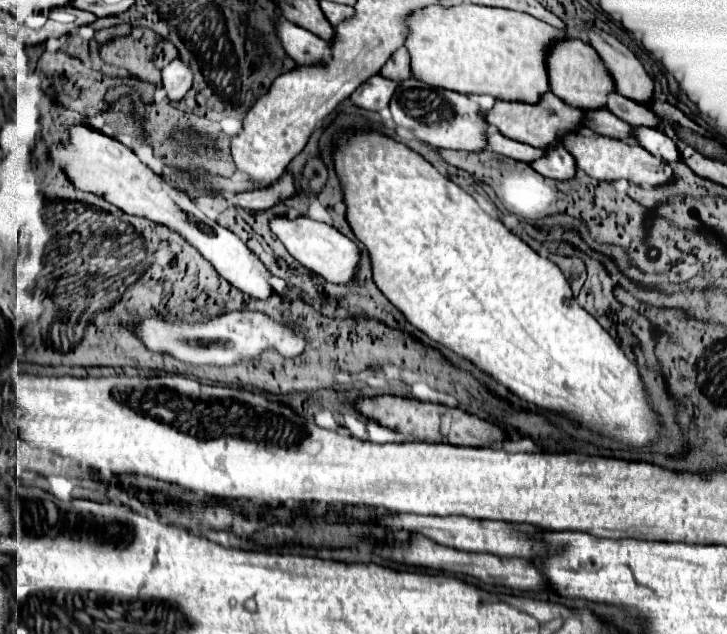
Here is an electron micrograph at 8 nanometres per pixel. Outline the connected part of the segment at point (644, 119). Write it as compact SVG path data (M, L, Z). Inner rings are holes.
M616 92L608 96L608 110L614 116L618 116L620 120L628 122L630 126L648 126L648 128L660 130L660 122L656 122L656 114L652 114L652 110L648 110L646 106L636 104Z

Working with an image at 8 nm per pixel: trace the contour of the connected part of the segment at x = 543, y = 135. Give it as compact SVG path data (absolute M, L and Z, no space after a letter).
M552 92L544 94L542 100L538 104L524 104L524 102L504 102L504 100L496 100L494 108L484 114L484 118L496 126L504 136L520 140L524 144L530 144L534 148L540 150L548 150L552 146L558 146L562 142L564 134L570 132L580 132L584 128L584 120L586 114L582 114L582 110L568 106L564 100L556 98Z

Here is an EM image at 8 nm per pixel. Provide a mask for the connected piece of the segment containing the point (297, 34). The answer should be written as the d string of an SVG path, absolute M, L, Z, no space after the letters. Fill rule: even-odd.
M284 18L278 24L278 34L288 56L298 64L324 64L330 60L330 46L322 38Z

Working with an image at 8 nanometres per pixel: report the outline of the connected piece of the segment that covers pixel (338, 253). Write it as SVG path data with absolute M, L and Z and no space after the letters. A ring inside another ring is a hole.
M290 210L288 214L278 214L270 218L270 230L280 238L280 242L286 246L286 250L308 270L324 276L332 284L348 284L352 278L356 278L358 272L358 246L344 234L340 234L336 228L318 222L310 216L296 214Z

